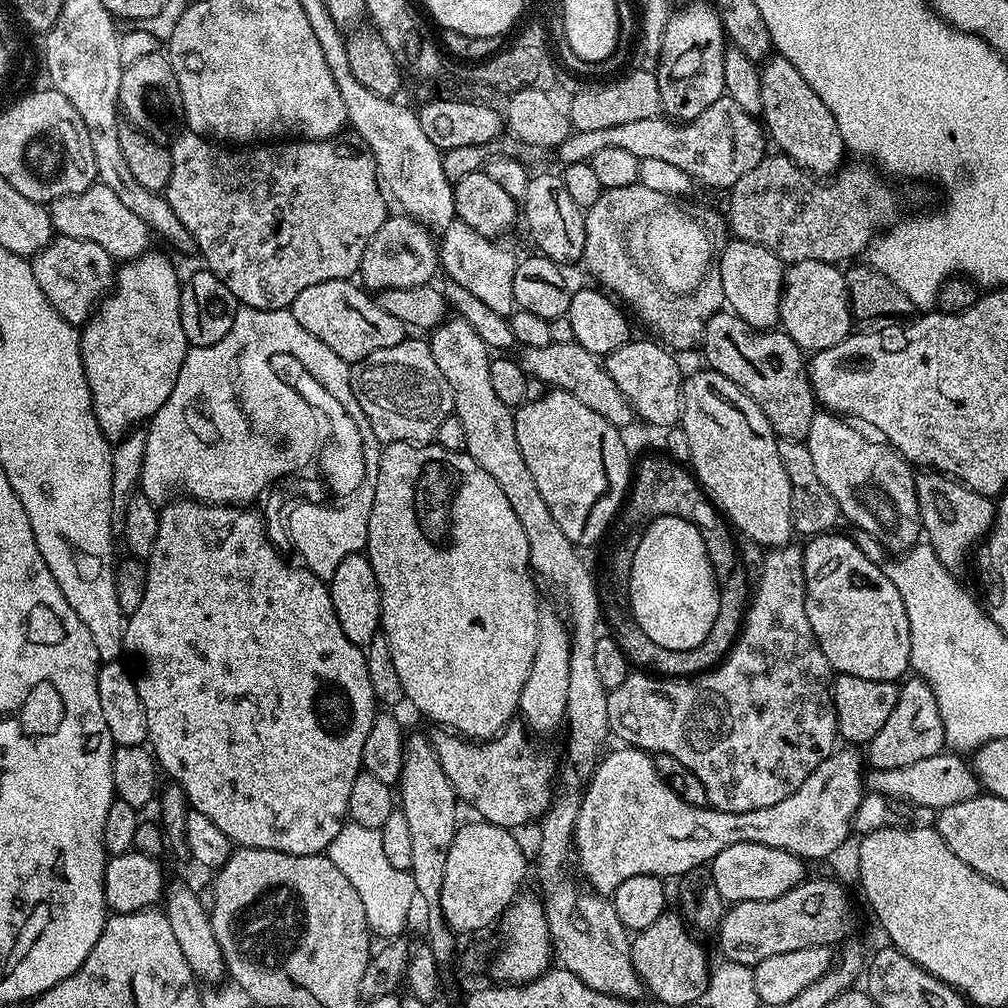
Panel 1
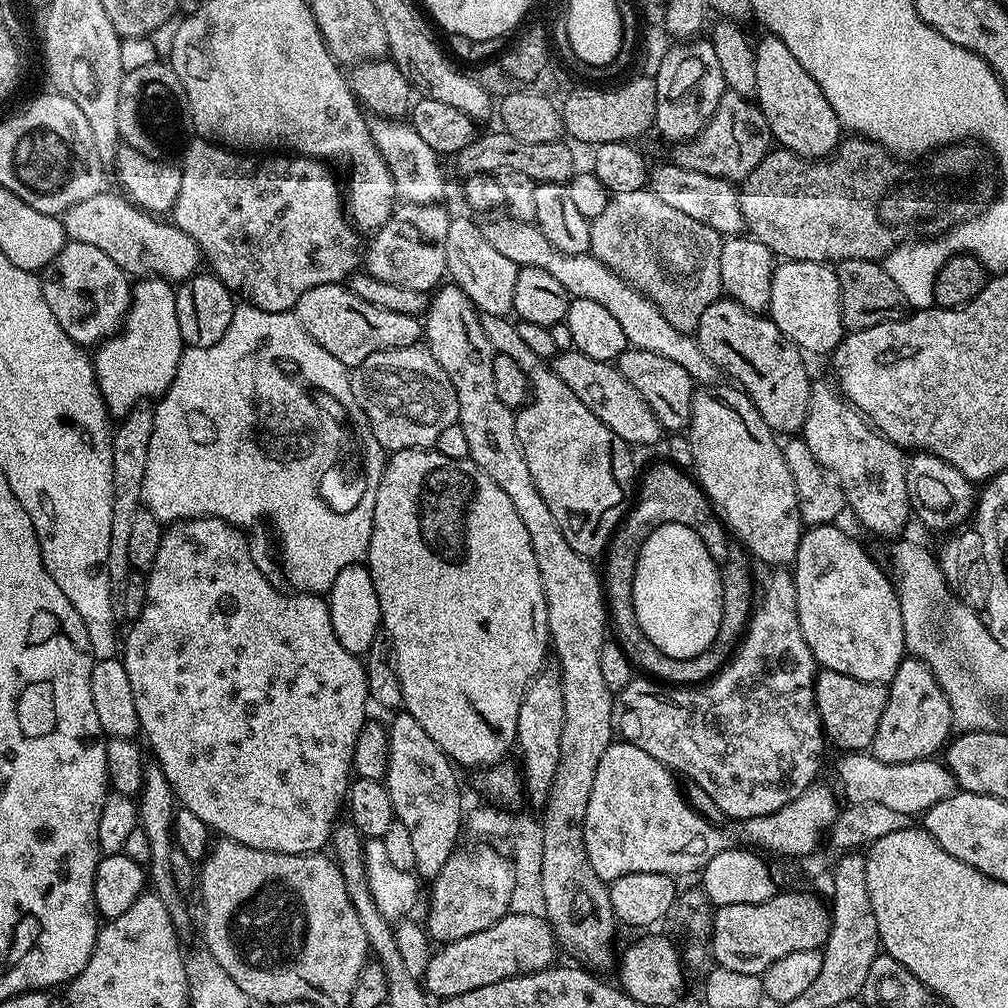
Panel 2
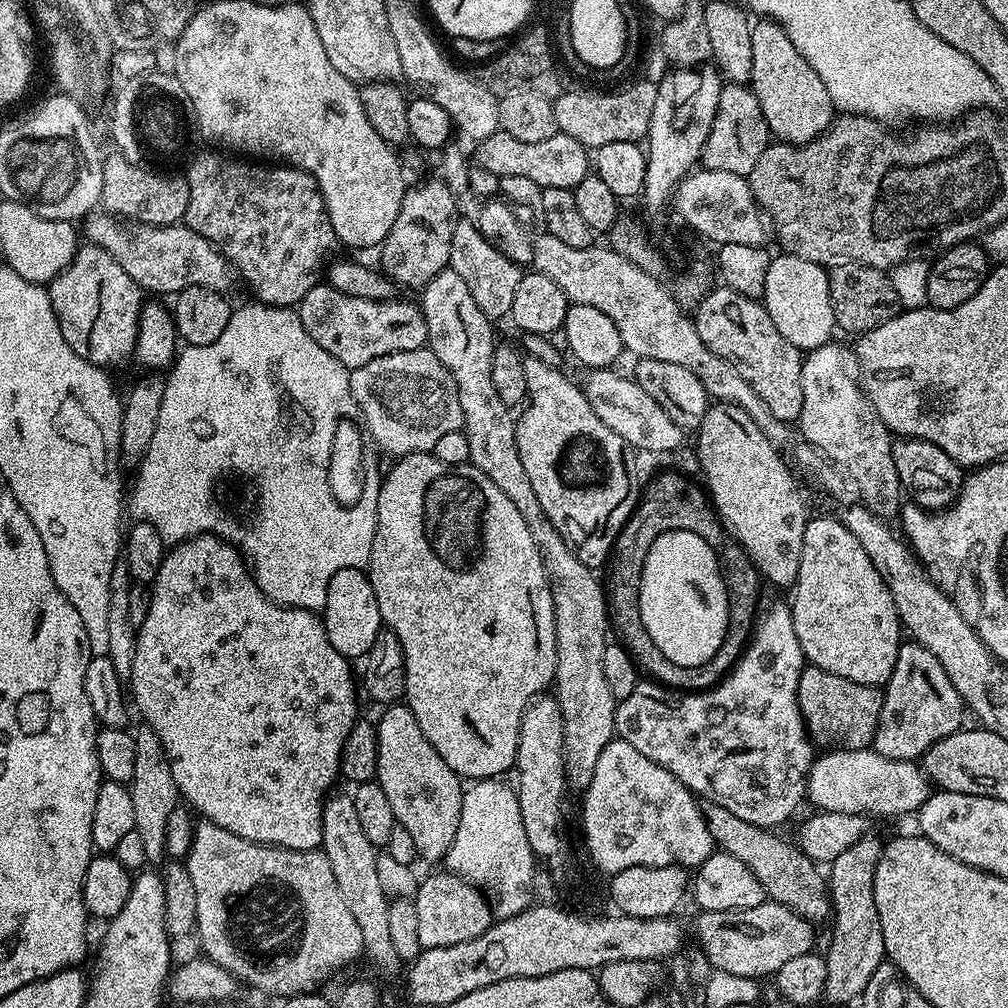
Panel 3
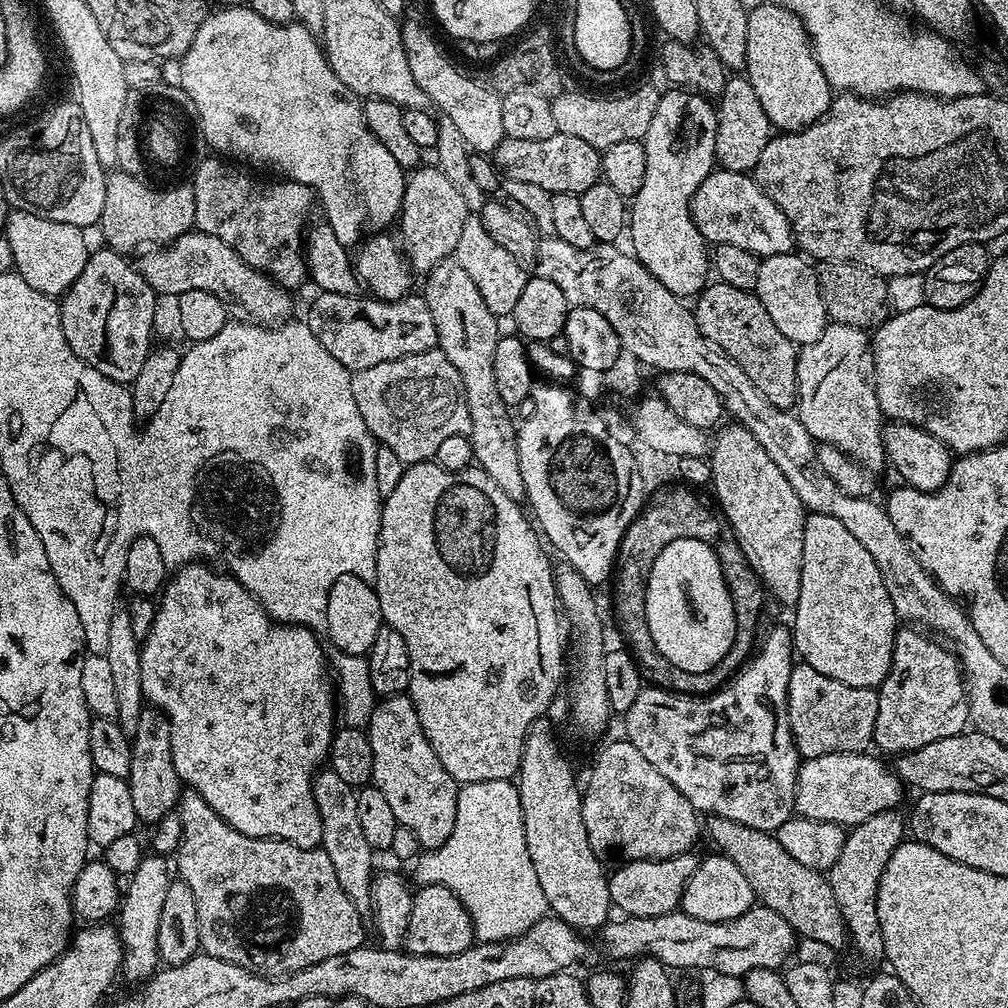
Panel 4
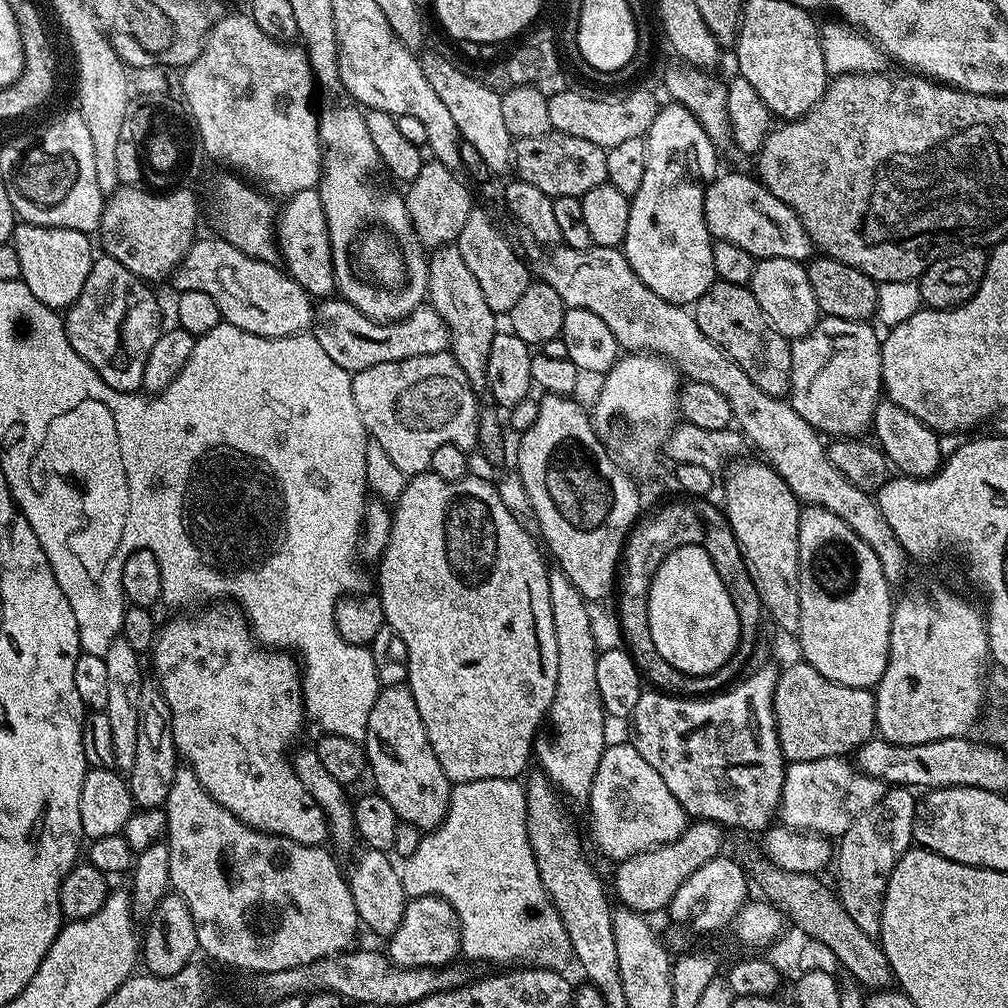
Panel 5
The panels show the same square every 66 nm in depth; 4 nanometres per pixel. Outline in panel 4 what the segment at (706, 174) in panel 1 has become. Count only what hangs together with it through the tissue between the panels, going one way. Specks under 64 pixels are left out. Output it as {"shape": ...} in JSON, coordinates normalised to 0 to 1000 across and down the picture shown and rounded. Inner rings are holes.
{"shape":[[[723,74],[710,107],[710,163],[724,171],[745,172],[767,131],[760,109],[756,109],[756,101],[752,101],[752,93],[748,93],[748,85],[744,85],[741,74]]]}

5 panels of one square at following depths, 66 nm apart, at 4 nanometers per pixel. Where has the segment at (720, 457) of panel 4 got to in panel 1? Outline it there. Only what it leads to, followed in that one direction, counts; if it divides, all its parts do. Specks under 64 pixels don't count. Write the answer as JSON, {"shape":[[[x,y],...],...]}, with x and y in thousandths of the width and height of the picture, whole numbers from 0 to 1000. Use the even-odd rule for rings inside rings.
{"shape":[[[705,367],[690,369],[678,378],[675,386],[675,419],[683,439],[686,467],[701,488],[703,495],[720,513],[721,519],[742,536],[755,540],[758,546],[777,544],[787,535],[786,487],[780,462],[772,454],[772,434],[760,419],[760,411],[724,375]]]}

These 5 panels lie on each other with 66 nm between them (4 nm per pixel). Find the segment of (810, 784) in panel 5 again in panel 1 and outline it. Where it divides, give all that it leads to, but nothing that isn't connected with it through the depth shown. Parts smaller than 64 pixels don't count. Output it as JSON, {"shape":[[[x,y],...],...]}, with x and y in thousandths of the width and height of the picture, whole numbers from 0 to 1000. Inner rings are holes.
{"shape":[[[940,744],[931,747],[927,752],[915,752],[915,756],[907,756],[904,760],[895,760],[891,764],[870,762],[862,765],[859,778],[864,785],[873,786],[886,795],[898,794],[901,798],[910,798],[913,802],[925,802],[924,804],[946,800],[946,796],[958,796],[958,792],[966,792],[974,786],[963,757],[955,749],[945,748]]]}

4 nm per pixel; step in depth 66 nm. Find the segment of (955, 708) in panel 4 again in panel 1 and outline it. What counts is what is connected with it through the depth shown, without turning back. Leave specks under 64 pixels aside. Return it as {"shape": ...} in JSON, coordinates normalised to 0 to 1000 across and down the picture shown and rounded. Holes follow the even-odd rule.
{"shape":[[[898,674],[892,680],[893,688],[891,696],[887,696],[887,705],[883,707],[883,712],[879,712],[875,724],[871,724],[871,728],[867,728],[865,735],[859,739],[859,754],[862,759],[865,757],[866,763],[891,764],[895,760],[915,756],[915,752],[927,752],[938,745],[935,708],[931,708],[927,685],[923,685],[918,675],[904,674]]]}

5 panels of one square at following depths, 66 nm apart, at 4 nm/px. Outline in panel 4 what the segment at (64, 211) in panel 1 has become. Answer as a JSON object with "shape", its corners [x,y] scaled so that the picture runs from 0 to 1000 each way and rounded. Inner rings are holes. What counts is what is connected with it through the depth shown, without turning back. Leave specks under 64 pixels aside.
{"shape":[[[191,228],[170,242],[152,245],[143,252],[137,261],[137,269],[160,295],[178,296],[182,290],[204,288],[204,292],[212,292],[226,305],[230,317],[241,317],[243,321],[273,323],[291,313],[287,287],[279,286],[262,271],[253,270],[232,252],[232,248],[228,248],[228,244],[224,244],[224,240],[220,240],[220,236]]]}

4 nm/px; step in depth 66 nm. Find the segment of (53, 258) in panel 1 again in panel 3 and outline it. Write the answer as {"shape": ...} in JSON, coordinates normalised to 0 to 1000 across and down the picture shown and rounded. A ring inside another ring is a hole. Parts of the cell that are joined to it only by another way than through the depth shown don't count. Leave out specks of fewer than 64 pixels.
{"shape":[[[89,241],[76,245],[69,262],[47,283],[47,288],[50,304],[54,304],[54,312],[62,327],[62,335],[69,339],[69,347],[73,347],[73,351],[104,367],[110,366],[110,361],[132,356],[139,326],[139,310],[144,304],[145,294],[137,280],[133,280],[133,276],[129,276],[129,272],[125,272],[125,268],[121,268],[121,264],[117,264],[109,252],[105,252],[105,248]]]}

